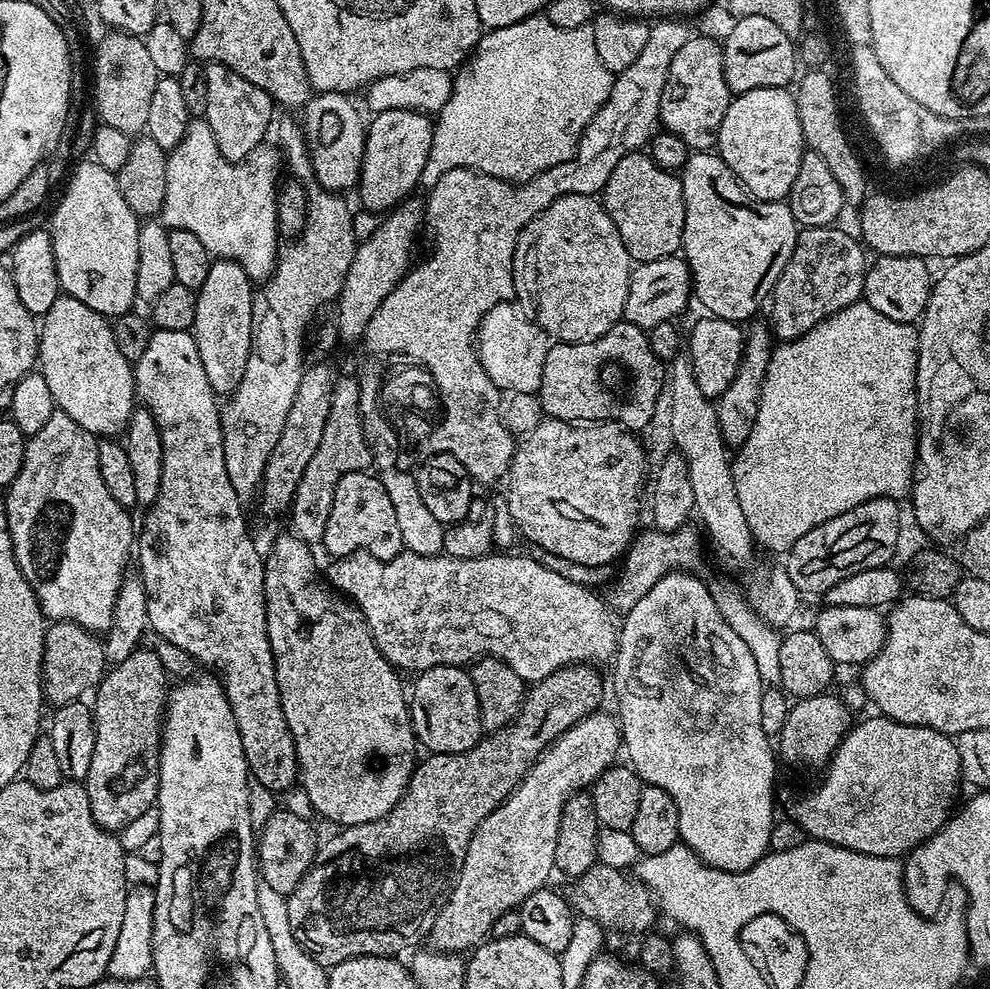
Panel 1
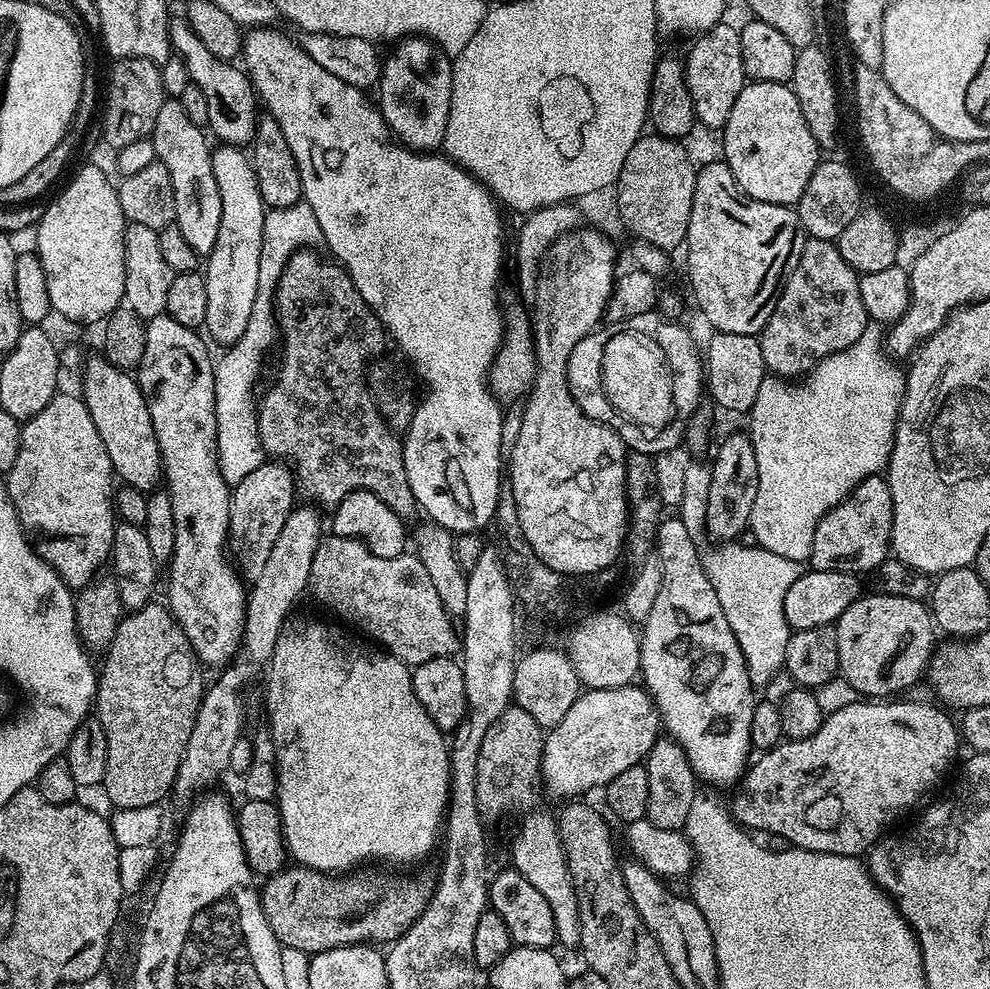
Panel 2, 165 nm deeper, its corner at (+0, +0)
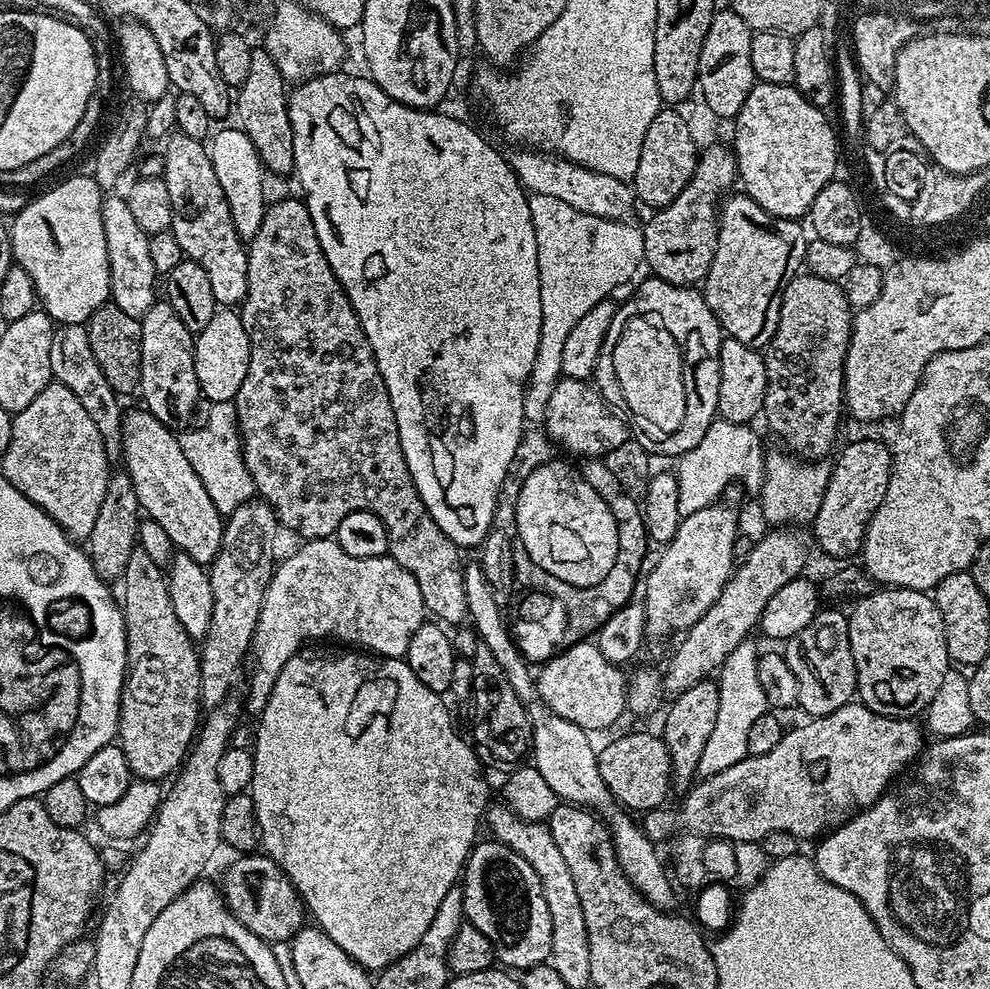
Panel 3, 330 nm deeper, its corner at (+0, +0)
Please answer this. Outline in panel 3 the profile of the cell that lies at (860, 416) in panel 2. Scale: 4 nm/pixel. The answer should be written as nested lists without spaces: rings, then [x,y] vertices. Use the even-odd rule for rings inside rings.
[[[769,451],[764,457],[764,470],[760,484],[760,512],[772,526],[800,526],[800,523],[811,521],[815,517],[818,506],[826,494],[829,465],[824,462],[809,462],[796,454]]]

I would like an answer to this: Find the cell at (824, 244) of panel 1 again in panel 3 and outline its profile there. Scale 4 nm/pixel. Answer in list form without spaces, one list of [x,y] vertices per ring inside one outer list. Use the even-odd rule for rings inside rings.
[[[798,274],[788,285],[784,291],[782,298],[782,310],[778,314],[778,330],[774,334],[774,338],[766,351],[763,353],[764,365],[766,366],[766,398],[764,399],[763,419],[768,419],[768,424],[789,444],[787,447],[793,453],[799,454],[804,458],[811,458],[813,461],[820,462],[825,459],[824,455],[832,448],[832,443],[836,440],[836,430],[840,426],[840,412],[842,416],[842,405],[844,404],[844,359],[846,358],[846,350],[848,343],[852,337],[852,317],[854,310],[848,305],[848,299],[844,293],[843,287],[837,281],[827,280],[826,278],[818,278],[811,274]]]

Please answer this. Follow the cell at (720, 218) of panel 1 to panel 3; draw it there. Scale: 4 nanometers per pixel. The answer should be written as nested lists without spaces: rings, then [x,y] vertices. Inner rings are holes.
[[[747,194],[736,195],[729,195],[718,213],[718,250],[702,291],[714,318],[731,339],[764,350],[778,330],[784,291],[801,271],[809,237],[804,236],[800,220],[771,216]]]

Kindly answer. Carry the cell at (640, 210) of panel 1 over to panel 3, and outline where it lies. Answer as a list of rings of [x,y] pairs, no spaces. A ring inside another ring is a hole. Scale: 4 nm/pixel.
[[[661,107],[660,112],[654,114],[654,122],[650,122],[649,128],[646,129],[646,139],[642,142],[642,158],[638,158],[634,191],[639,203],[641,205],[649,204],[649,209],[655,210],[674,202],[674,198],[678,198],[678,194],[682,194],[686,182],[690,182],[690,178],[694,174],[697,155],[698,147],[696,148],[696,140],[692,137],[692,128],[688,125],[687,118],[675,107]]]

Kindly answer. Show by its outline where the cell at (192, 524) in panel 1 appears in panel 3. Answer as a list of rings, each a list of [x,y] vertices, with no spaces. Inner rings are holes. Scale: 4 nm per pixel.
[[[157,302],[139,319],[142,330],[142,362],[140,363],[139,395],[144,395],[143,407],[158,422],[173,430],[179,429],[192,416],[202,395],[195,374],[194,333],[181,322],[178,314],[166,302]]]

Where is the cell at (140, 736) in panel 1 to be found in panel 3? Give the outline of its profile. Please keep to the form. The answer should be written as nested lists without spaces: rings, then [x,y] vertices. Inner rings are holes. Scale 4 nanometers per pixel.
[[[139,546],[130,554],[130,562],[126,562],[126,570],[122,577],[124,584],[124,600],[122,596],[122,607],[124,609],[124,625],[126,626],[126,642],[128,643],[128,674],[124,677],[124,689],[120,699],[120,730],[118,733],[118,743],[126,754],[126,762],[130,766],[133,777],[142,780],[163,781],[163,776],[171,777],[182,765],[190,750],[191,744],[197,735],[202,712],[200,707],[201,692],[201,672],[200,657],[197,645],[182,627],[178,616],[174,611],[174,602],[170,602],[170,590],[168,589],[168,578],[165,569],[158,566],[158,562],[153,562],[146,555],[146,550]]]

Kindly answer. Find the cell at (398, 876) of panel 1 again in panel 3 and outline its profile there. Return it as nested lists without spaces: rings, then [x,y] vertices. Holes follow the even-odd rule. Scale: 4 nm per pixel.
[[[240,854],[224,872],[222,895],[228,909],[258,938],[277,944],[292,937],[305,927],[306,909],[304,901],[296,892],[290,878],[269,856],[263,854]]]

